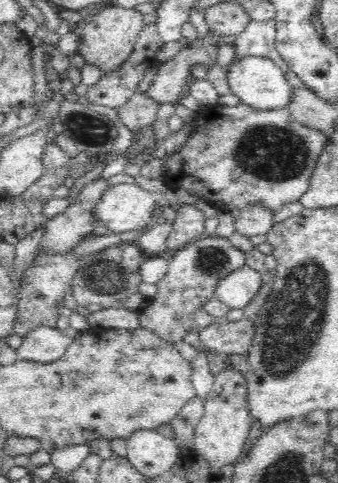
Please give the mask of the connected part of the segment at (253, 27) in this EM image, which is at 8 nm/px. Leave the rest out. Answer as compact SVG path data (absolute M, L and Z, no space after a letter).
M276 18L262 21L250 21L245 29L238 34L233 46L235 58L244 56L261 56L276 63L282 72L288 72L290 65L282 58L276 48Z

